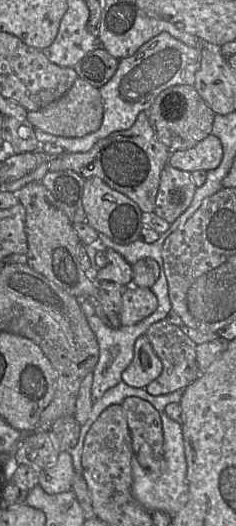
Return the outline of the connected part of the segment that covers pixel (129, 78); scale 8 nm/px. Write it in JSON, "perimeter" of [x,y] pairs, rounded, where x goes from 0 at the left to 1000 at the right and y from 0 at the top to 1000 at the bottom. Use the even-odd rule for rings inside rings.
{"perimeter":[[[708,61],[682,63],[602,86],[559,106],[504,114],[483,144],[419,167],[436,190],[436,226],[415,247],[339,262],[280,262],[148,245],[148,259],[169,274],[220,270],[288,291],[369,289],[470,253],[547,245],[585,217],[627,211],[699,169],[746,162],[818,163],[847,118],[847,91],[792,87]]]}

